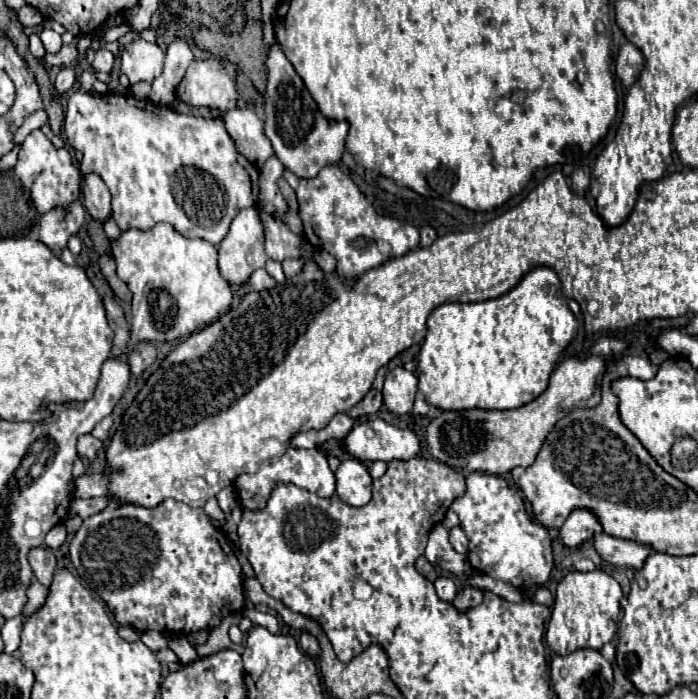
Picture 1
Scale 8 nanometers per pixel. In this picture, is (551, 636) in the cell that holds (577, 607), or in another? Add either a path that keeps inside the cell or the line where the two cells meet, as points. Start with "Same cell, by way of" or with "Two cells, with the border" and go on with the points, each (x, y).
Same cell, by way of (560, 607)

